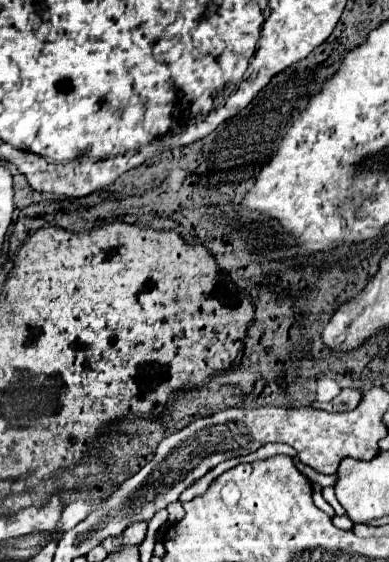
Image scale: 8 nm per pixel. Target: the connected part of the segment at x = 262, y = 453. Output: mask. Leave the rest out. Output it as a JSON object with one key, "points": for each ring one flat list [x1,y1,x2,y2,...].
{"points":[[265,444,265,446,261,446,257,452,243,456,243,462,265,460,265,458,269,458,269,456,275,456,275,454,287,454,287,456,295,456,291,446,285,446,285,444]]}

